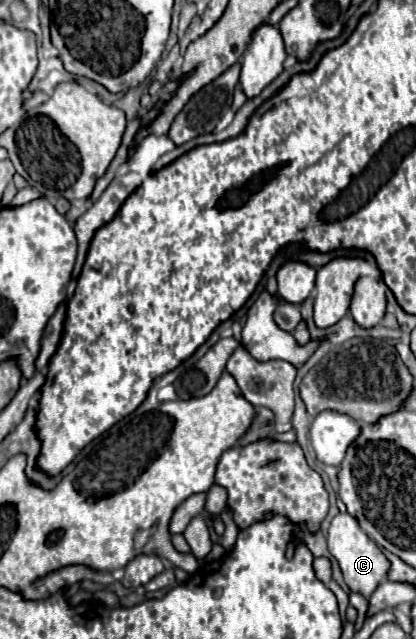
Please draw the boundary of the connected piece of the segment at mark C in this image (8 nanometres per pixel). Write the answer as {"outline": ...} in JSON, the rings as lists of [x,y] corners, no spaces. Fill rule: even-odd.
{"outline":[[[338,514],[330,528],[328,528],[328,552],[338,560],[344,582],[348,584],[348,588],[352,592],[360,592],[366,598],[372,596],[372,592],[376,590],[378,582],[386,576],[390,562],[386,560],[386,556],[380,552],[380,548],[376,546],[374,540],[370,540],[362,528],[358,526],[358,520],[350,514]]]}

